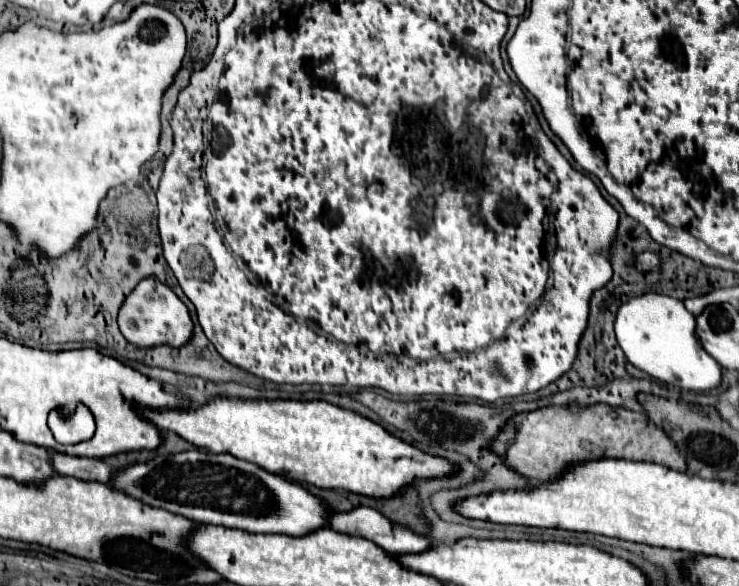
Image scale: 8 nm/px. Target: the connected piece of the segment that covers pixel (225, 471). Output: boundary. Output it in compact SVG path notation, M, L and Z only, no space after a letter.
M208 450L156 456L144 464L128 466L116 472L110 486L148 506L164 508L198 524L218 524L264 534L306 536L316 528L328 526L324 524L324 516L332 512L328 502L310 494L298 482L230 454L212 454Z

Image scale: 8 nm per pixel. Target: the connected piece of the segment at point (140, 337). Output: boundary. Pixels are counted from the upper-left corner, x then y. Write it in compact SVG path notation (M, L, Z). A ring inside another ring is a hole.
M154 276L144 278L132 290L132 294L124 300L120 314L118 314L118 324L120 324L120 332L124 334L124 338L140 348L160 346L160 344L174 346L174 348L184 346L192 338L192 332L194 332L194 322L190 318L186 304Z

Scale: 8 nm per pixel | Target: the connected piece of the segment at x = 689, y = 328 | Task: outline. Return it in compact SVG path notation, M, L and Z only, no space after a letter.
M644 294L640 298L632 298L620 306L614 328L618 346L626 354L626 360L654 380L694 392L718 388L722 368L700 346L696 336L696 318L684 308L682 300L662 294Z

